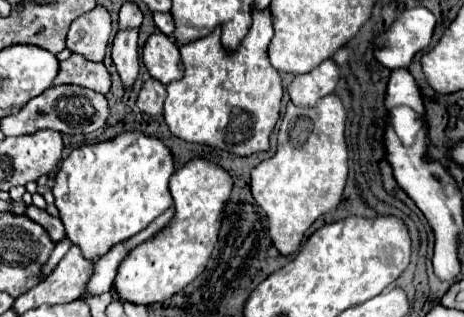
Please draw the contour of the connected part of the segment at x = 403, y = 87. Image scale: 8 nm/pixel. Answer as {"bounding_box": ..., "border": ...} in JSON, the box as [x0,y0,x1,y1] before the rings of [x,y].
{"bounding_box":[387,70,425,118],"border":[[[393,70],[387,84],[387,108],[409,106],[415,108],[419,118],[425,114],[425,100],[421,94],[421,86],[409,74],[409,70]]]}

